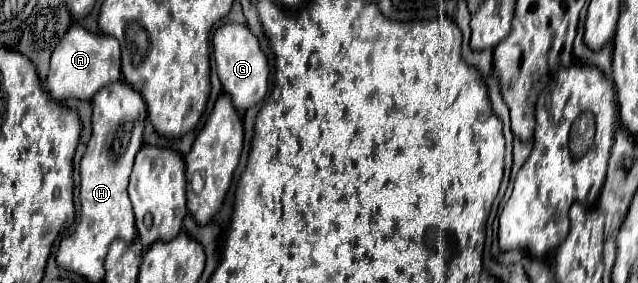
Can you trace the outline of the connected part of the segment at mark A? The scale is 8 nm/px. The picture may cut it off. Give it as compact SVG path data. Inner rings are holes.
M72 24L58 48L52 52L46 88L54 100L78 98L92 100L92 96L106 84L120 80L120 44L112 36L92 34L80 24Z

